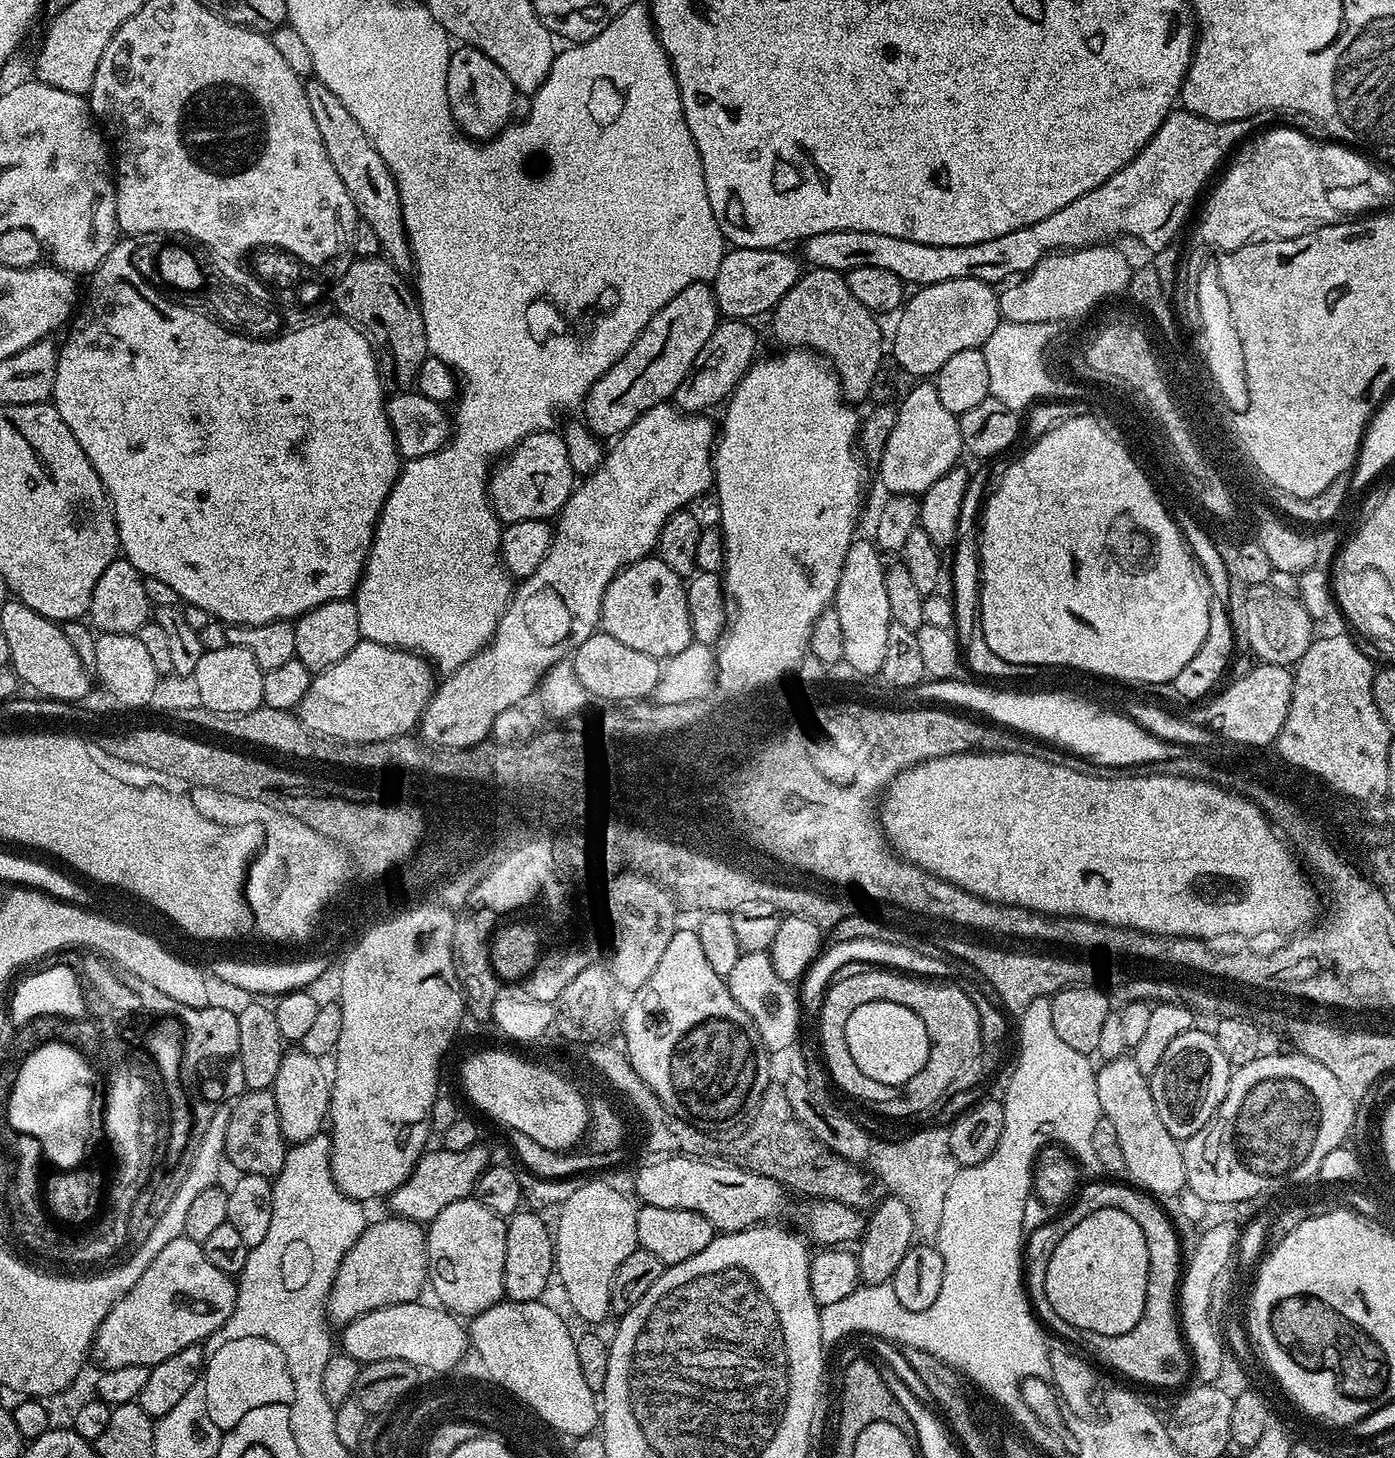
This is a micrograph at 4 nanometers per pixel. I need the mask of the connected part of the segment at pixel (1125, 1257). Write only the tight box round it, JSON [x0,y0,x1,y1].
[1044,1208,1147,1338]

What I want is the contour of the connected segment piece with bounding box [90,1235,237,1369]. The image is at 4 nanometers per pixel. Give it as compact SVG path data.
M182 1235L170 1246L162 1249L162 1254L150 1262L146 1274L134 1282L129 1292L115 1304L106 1314L102 1326L98 1326L95 1338L92 1339L93 1361L100 1363L101 1369L117 1368L118 1366L146 1366L151 1368L158 1362L166 1362L166 1358L174 1358L186 1346L194 1346L207 1341L219 1328L224 1325L226 1318L236 1305L237 1281L227 1276L218 1266L213 1266L206 1258L203 1247Z

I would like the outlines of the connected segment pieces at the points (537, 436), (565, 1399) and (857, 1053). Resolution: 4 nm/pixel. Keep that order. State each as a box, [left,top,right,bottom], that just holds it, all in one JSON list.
[[488,430,578,524],[470,1299,598,1438],[844,999,928,1086]]

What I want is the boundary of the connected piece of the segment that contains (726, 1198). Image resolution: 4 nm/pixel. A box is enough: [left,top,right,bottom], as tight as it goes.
[636,1156,785,1233]

